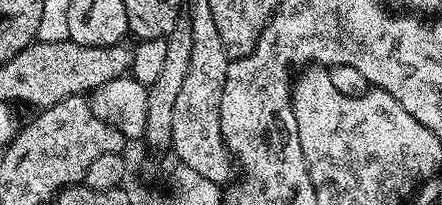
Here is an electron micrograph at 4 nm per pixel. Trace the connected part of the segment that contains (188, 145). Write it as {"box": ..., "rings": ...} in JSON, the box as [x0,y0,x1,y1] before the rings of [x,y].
{"box":[171,22,234,184],"rings":[[[196,22],[196,41],[193,42],[189,72],[186,73],[172,109],[171,149],[176,150],[183,165],[194,168],[198,176],[217,184],[227,183],[233,177],[232,166],[234,170],[234,159],[224,144],[220,127],[220,101],[229,61],[228,53],[224,51],[224,45],[218,36],[218,28]]]}

